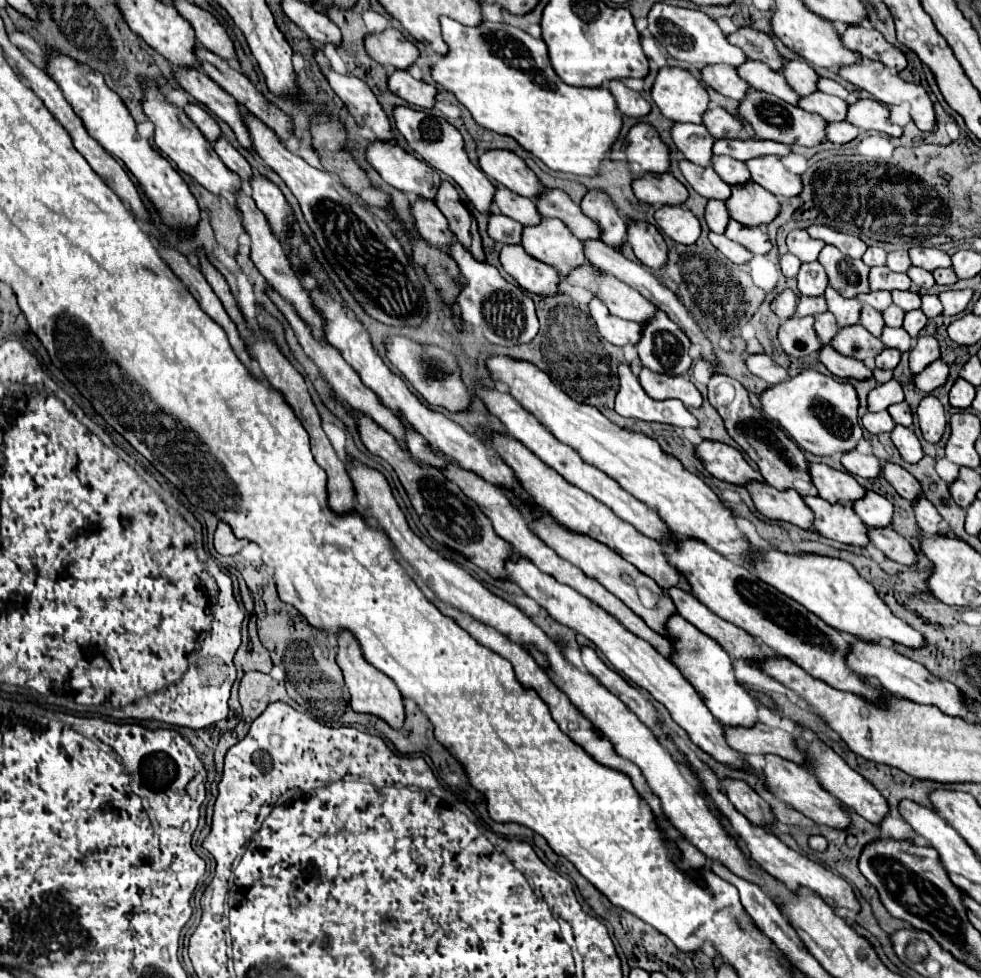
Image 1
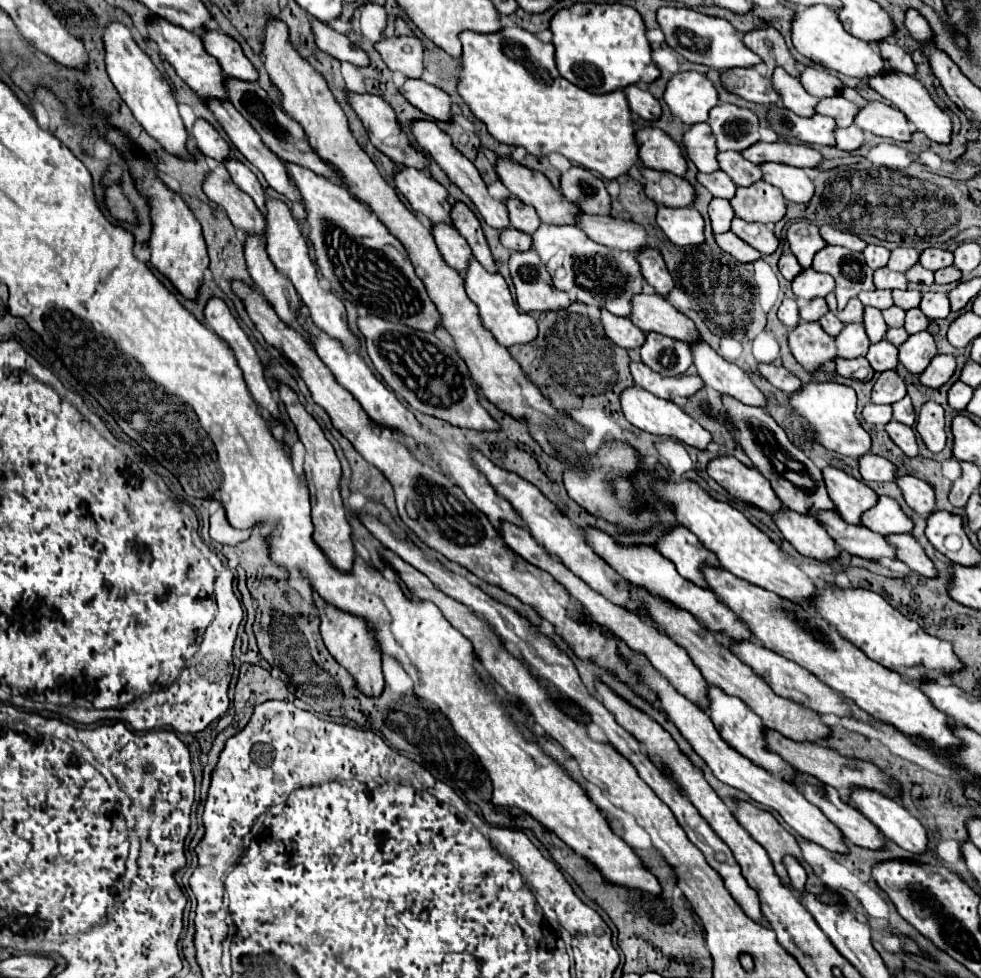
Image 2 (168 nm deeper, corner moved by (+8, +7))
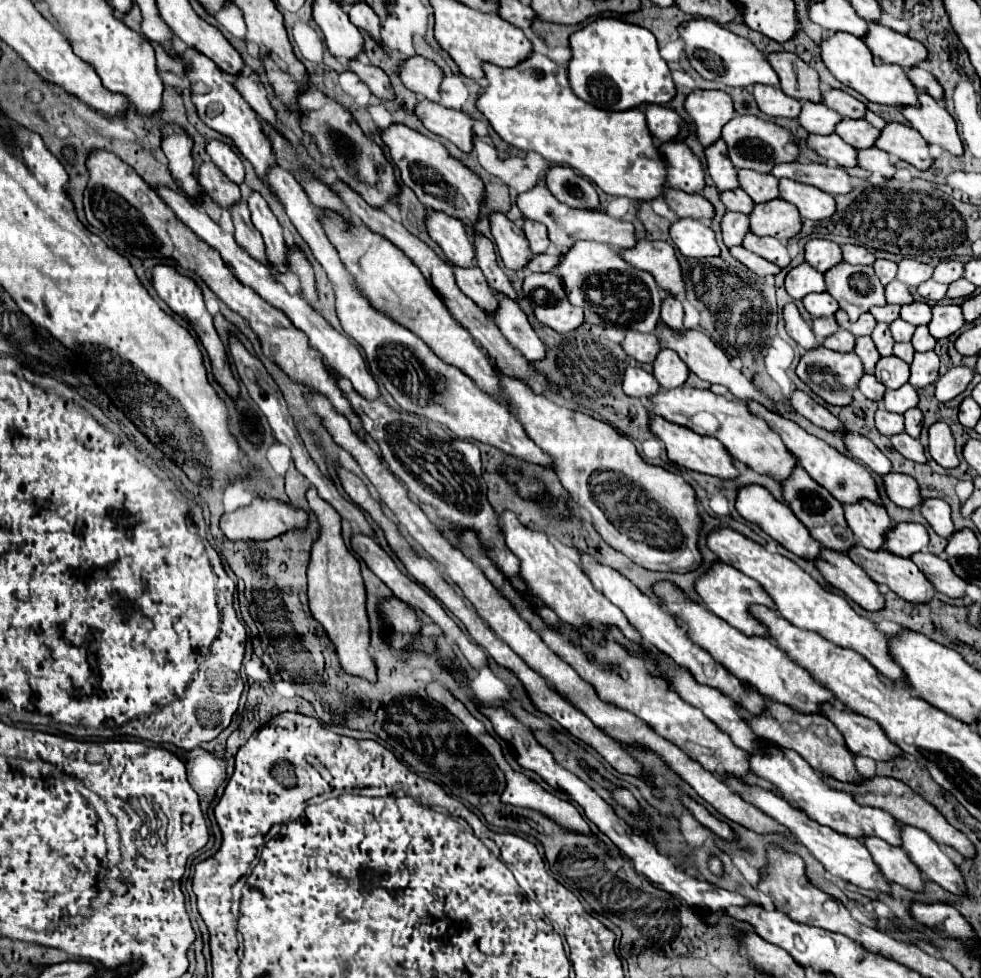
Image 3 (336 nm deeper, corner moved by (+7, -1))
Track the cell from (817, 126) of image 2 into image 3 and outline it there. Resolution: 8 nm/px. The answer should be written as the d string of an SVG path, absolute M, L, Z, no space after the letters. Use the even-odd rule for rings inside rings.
M829 134L829 136L809 136L807 146L811 150L815 150L819 156L823 156L825 160L835 160L839 166L843 168L853 168L857 166L857 148L849 146L847 142L843 142L837 134Z

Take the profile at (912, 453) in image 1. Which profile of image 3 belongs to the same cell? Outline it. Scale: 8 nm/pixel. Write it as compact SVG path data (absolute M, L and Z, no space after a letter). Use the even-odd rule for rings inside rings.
M905 432L893 436L893 438L891 438L891 444L893 444L893 448L895 448L899 454L903 454L905 458L909 458L909 460L913 460L913 462L921 462L921 464L927 462L925 450L923 450L921 442L915 440L915 438L911 438L911 436L905 434Z

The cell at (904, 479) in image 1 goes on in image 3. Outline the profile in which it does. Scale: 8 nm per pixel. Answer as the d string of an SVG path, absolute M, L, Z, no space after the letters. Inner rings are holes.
M939 498L923 500L921 514L927 518L927 522L941 538L949 538L955 532L955 526L951 520L951 508L945 500L939 500Z

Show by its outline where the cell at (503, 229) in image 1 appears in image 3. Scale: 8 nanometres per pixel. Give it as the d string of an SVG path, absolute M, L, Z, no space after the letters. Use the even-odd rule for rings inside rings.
M550 244L546 254L533 256L533 262L529 262L531 272L553 272L553 268L560 262L559 251L554 244Z

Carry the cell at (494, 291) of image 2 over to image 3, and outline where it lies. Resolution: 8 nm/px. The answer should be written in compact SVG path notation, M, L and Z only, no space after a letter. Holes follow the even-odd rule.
M497 294L501 298L501 310L493 314L493 322L499 326L501 334L529 360L529 362L539 362L545 358L545 346L533 332L527 316L523 310L517 306L517 302Z

